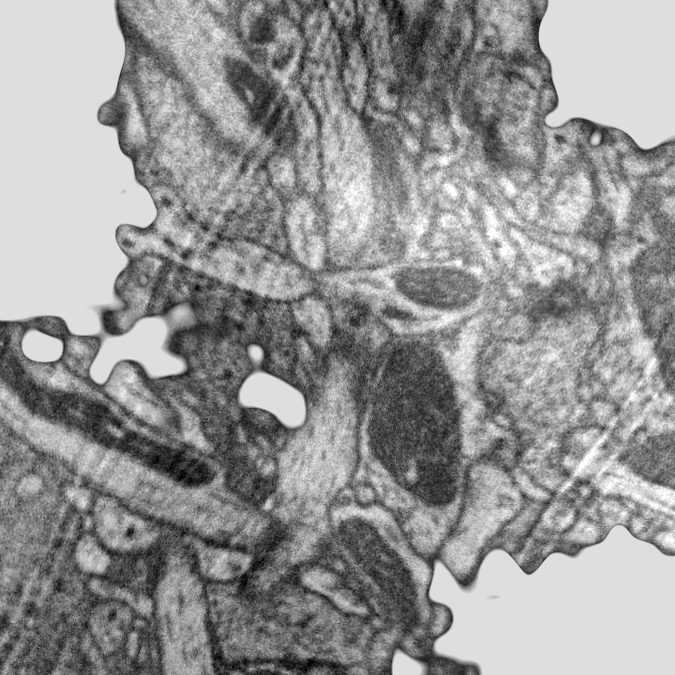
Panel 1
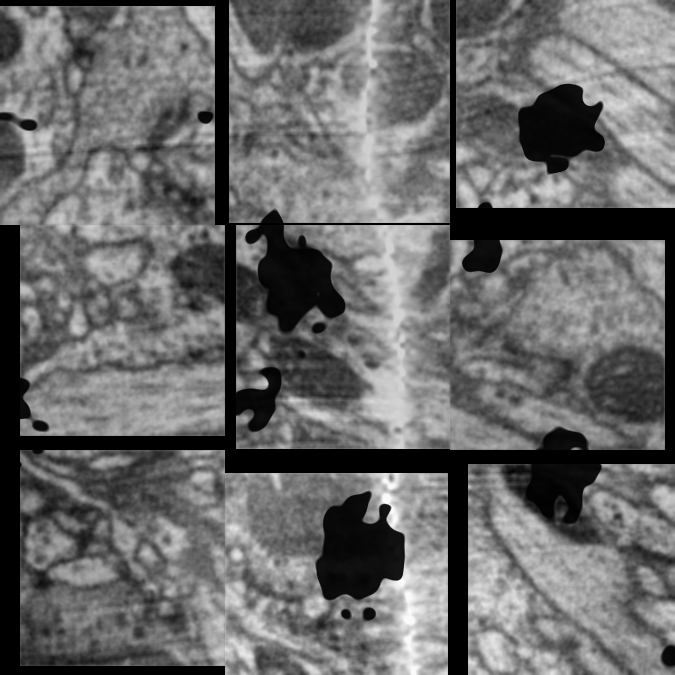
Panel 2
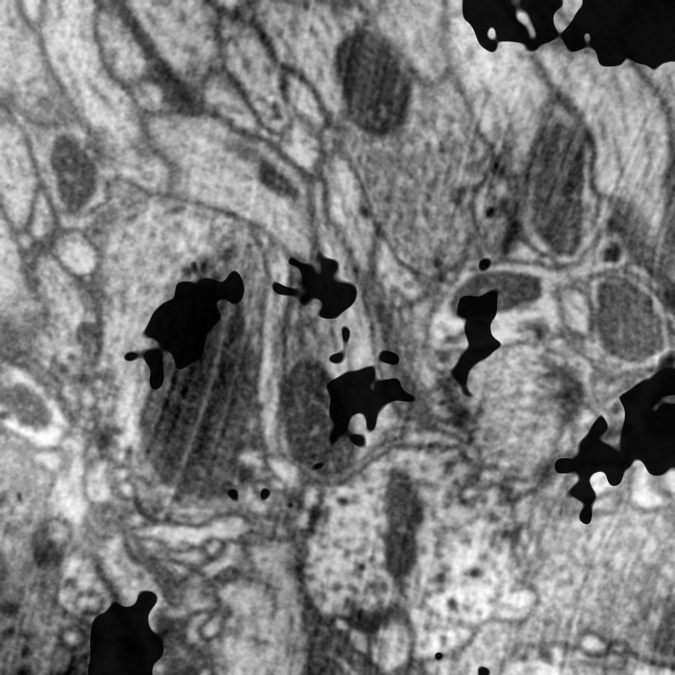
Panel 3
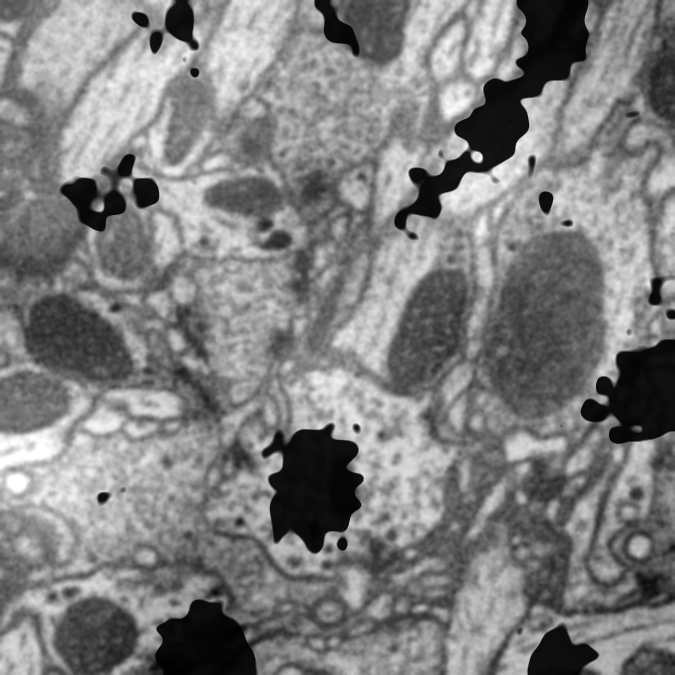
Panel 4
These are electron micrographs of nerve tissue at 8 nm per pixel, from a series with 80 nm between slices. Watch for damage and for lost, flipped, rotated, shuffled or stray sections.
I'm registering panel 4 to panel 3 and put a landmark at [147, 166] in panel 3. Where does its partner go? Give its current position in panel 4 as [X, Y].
[600, 86]

